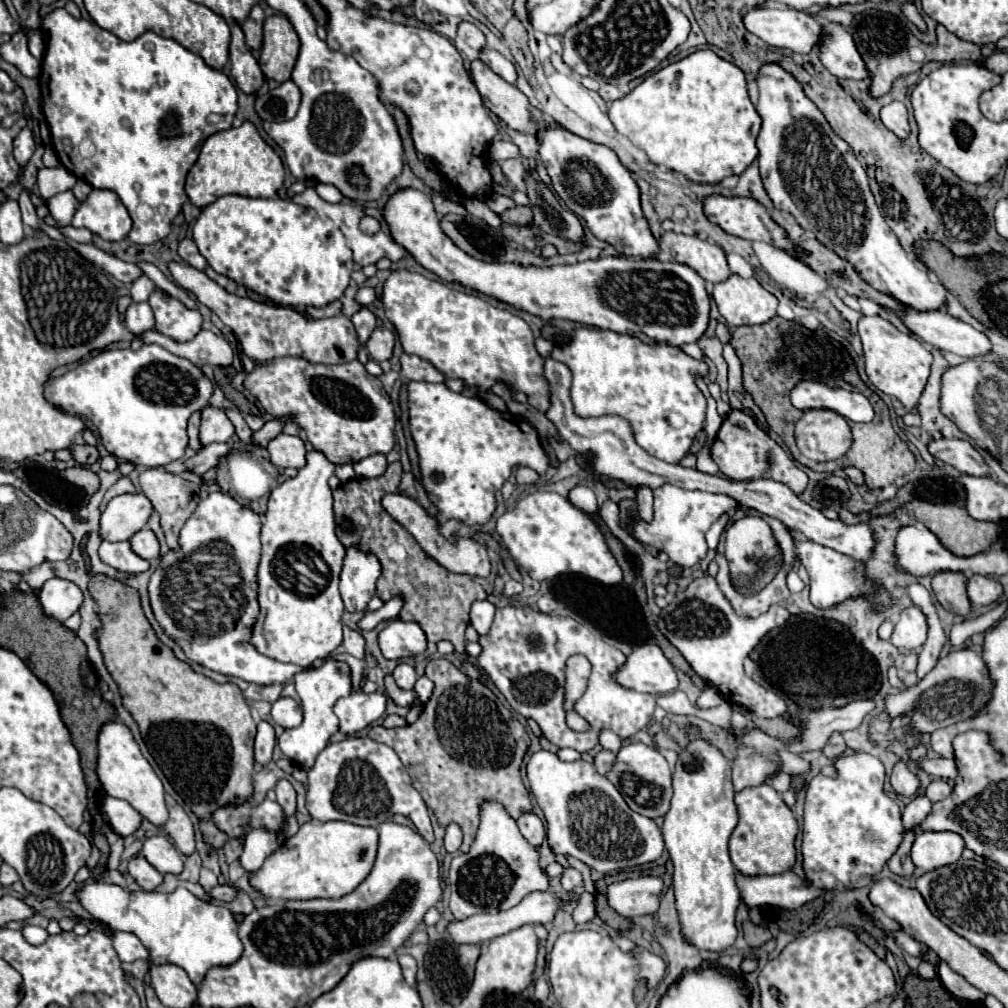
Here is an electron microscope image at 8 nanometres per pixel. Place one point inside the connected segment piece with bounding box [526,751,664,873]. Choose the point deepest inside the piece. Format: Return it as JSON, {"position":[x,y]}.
{"position":[587,818]}

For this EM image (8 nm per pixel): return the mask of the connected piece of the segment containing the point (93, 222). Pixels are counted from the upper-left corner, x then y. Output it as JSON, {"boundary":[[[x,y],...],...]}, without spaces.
{"boundary":[[[92,191],[74,211],[72,227],[86,227],[106,241],[122,241],[132,229],[132,219],[114,191]]]}

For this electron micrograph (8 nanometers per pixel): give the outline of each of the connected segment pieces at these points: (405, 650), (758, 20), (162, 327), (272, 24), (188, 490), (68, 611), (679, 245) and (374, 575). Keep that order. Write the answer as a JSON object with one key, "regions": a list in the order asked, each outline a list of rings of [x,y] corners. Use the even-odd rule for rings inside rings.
{"regions":[[[[392,619],[380,631],[378,645],[386,659],[408,659],[426,651],[426,635],[414,621]]],[[[780,5],[778,7],[758,7],[750,11],[744,17],[744,25],[748,27],[748,31],[758,35],[768,45],[780,47],[780,49],[792,49],[796,53],[810,53],[814,47],[818,47],[822,41],[822,31],[824,31],[824,27],[812,15],[792,9],[792,7],[780,7]]],[[[162,291],[152,293],[150,305],[156,319],[156,331],[172,337],[174,341],[190,341],[202,327],[200,311],[186,309],[180,301]]],[[[272,15],[264,21],[264,43],[260,51],[260,67],[268,79],[284,83],[290,79],[300,39],[284,15]]],[[[146,469],[138,475],[138,483],[142,493],[148,497],[148,501],[152,503],[154,511],[160,515],[160,525],[162,531],[166,535],[166,543],[168,547],[176,547],[178,543],[178,535],[182,525],[186,523],[186,519],[194,513],[196,505],[198,505],[198,491],[200,491],[200,483],[198,479],[184,479],[180,475],[172,475],[166,473],[164,469]]],[[[48,579],[38,591],[38,601],[46,617],[66,621],[82,605],[82,591],[64,579]]],[[[668,231],[660,239],[660,249],[668,251],[676,263],[684,263],[698,271],[708,283],[720,283],[732,273],[724,251],[718,245],[702,241],[694,235]]],[[[350,547],[346,551],[340,573],[340,595],[346,611],[364,611],[376,593],[376,579],[380,577],[380,561],[374,555],[364,555]]]]}

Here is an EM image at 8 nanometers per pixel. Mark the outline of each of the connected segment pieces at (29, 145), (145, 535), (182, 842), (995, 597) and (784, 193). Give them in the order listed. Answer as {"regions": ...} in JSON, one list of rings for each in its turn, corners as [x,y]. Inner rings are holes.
{"regions":[[[[24,127],[20,131],[20,135],[14,139],[14,157],[18,161],[20,167],[24,167],[30,157],[34,153],[34,137],[32,137],[32,131],[28,127]]],[[[148,527],[140,529],[140,531],[130,539],[130,547],[132,547],[132,551],[134,551],[138,557],[142,557],[142,559],[146,559],[146,561],[152,561],[152,559],[156,559],[156,557],[160,555],[158,539],[156,539],[156,535],[154,535]]],[[[166,795],[166,805],[170,811],[170,817],[164,825],[164,831],[170,835],[170,839],[174,841],[180,853],[192,855],[194,853],[194,827],[192,827],[190,817],[170,795]]],[[[974,575],[968,579],[968,597],[972,605],[992,605],[1002,597],[1000,581],[984,575]]],[[[776,63],[764,65],[756,77],[756,83],[760,91],[760,101],[756,105],[756,111],[762,117],[762,129],[758,135],[758,151],[760,151],[758,163],[760,163],[760,175],[762,175],[764,187],[774,207],[780,211],[792,213],[804,231],[814,233],[822,245],[832,249],[842,259],[850,261],[856,273],[876,291],[892,295],[902,305],[914,311],[936,311],[936,309],[946,311],[948,291],[944,289],[944,285],[930,281],[928,271],[918,267],[916,261],[908,259],[896,235],[884,223],[884,217],[868,187],[866,171],[860,167],[850,145],[832,131],[822,111],[804,95],[804,89],[800,87],[800,83],[796,83],[796,79],[792,79],[792,75],[788,75],[782,67],[776,67]]]]}

